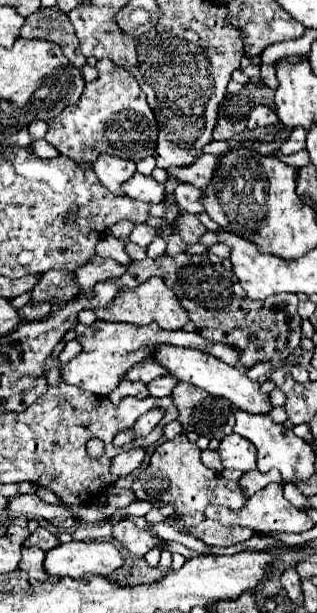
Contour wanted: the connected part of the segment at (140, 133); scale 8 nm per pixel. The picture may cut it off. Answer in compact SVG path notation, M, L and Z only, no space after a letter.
M101 59L95 65L97 79L85 85L81 99L65 107L61 115L49 121L49 129L45 141L49 141L59 153L71 157L73 161L93 163L99 153L141 161L151 157L157 143L157 121L151 107L145 101L145 93L141 91L137 79L117 67L111 59Z

